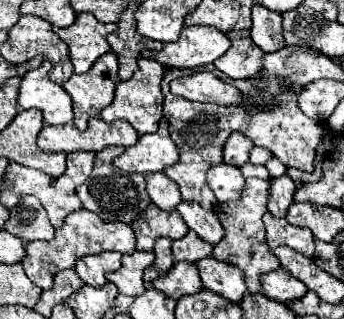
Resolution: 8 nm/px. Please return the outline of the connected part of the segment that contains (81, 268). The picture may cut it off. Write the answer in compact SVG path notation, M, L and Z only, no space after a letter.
M103 251L97 255L89 255L77 261L75 271L77 275L91 287L101 287L107 285L107 273L117 271L121 265L121 257L123 253L117 251Z

